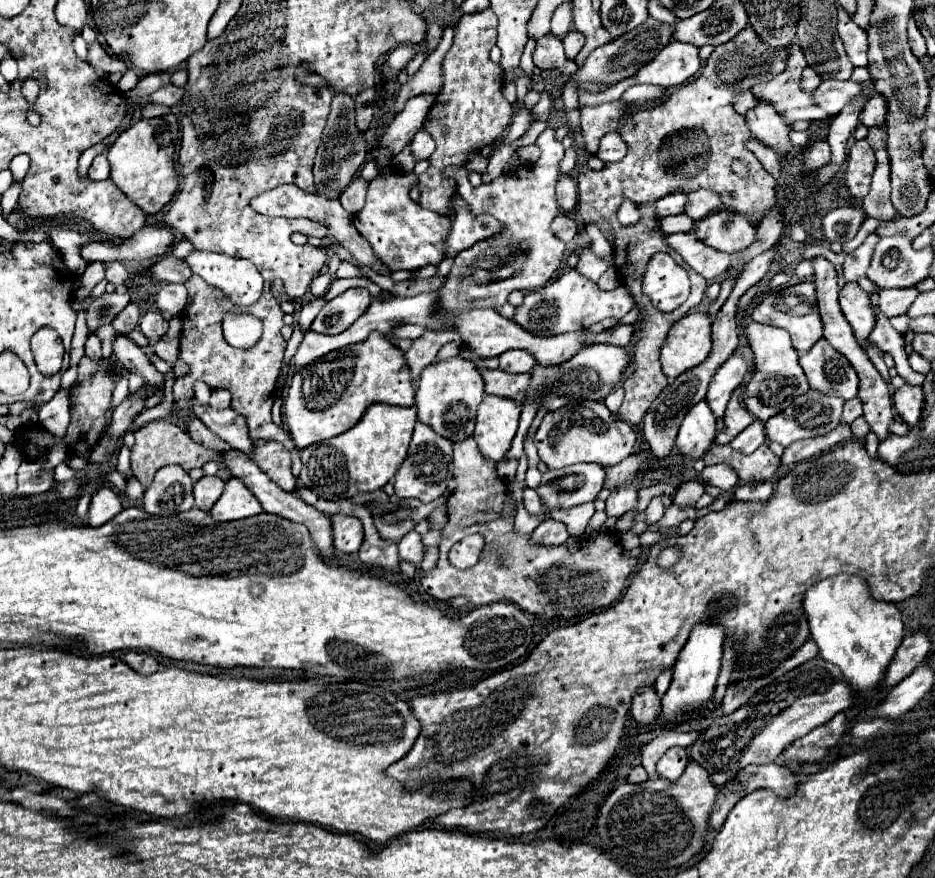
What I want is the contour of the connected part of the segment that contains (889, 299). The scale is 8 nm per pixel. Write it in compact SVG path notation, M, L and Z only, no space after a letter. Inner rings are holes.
M916 287L882 289L882 291L880 291L880 309L882 309L888 317L904 315L904 313L908 311L908 307L914 303L916 295L918 295L918 289L916 289Z

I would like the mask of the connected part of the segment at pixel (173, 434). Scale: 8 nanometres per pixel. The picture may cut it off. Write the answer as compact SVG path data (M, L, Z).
M158 419L158 421L150 421L148 425L140 427L136 433L134 433L136 441L134 441L134 447L132 447L132 471L134 471L134 477L142 483L142 487L148 487L156 475L156 471L164 465L180 465L184 471L190 471L194 467L202 467L204 463L208 461L220 461L220 455L216 455L216 451L212 449L206 449L206 447L200 447L198 443L194 443L190 439L190 435L176 423L168 421L168 419Z

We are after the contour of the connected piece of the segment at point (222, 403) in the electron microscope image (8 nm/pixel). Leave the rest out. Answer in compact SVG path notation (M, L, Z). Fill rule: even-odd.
M214 389L214 391L212 391L212 397L210 397L210 405L212 405L212 407L216 407L216 409L230 407L230 391Z

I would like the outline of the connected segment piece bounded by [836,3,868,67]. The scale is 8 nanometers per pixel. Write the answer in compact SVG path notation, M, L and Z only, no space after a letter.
M836 3L838 9L838 35L846 47L846 55L852 61L854 67L866 67L868 59L868 43L866 43L866 31L862 27L856 27L850 19L850 15Z

